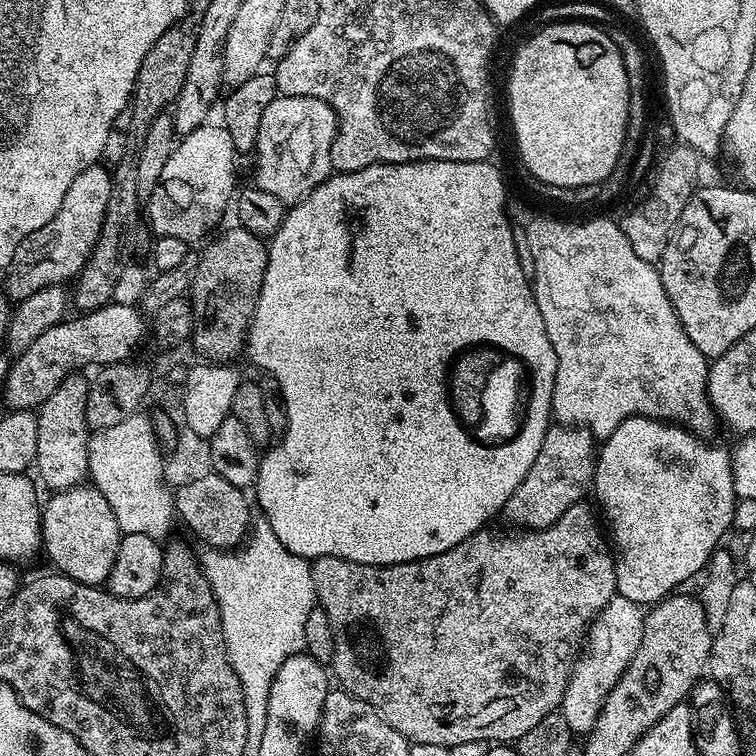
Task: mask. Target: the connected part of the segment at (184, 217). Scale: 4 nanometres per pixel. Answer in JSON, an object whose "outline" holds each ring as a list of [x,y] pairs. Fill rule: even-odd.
{"outline":[[[205,122],[197,126],[194,131],[190,134],[186,134],[185,136],[179,137],[178,143],[174,151],[170,154],[170,158],[166,162],[165,168],[162,170],[162,174],[160,175],[160,180],[154,186],[154,190],[152,191],[152,195],[147,197],[146,200],[146,220],[148,216],[148,224],[153,228],[153,233],[156,236],[182,236],[185,238],[193,238],[192,236],[204,236],[208,231],[211,230],[212,227],[215,226],[216,223],[219,222],[220,219],[224,216],[224,211],[229,211],[230,201],[233,199],[234,191],[232,192],[232,187],[236,184],[236,159],[238,159],[238,153],[236,151],[236,147],[234,146],[234,142],[230,142],[230,134],[224,129],[223,123],[216,122],[216,124],[212,124],[213,122]]]}

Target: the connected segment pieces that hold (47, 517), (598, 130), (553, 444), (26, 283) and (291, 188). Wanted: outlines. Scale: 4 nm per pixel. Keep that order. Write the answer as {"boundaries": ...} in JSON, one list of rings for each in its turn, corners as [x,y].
{"boundaries":[[[[94,486],[67,488],[52,492],[42,508],[40,522],[43,551],[48,551],[57,573],[77,580],[80,584],[103,585],[116,561],[121,530],[110,502]]],[[[555,22],[536,32],[516,52],[512,60],[512,69],[508,72],[508,112],[512,115],[512,132],[516,135],[516,148],[520,151],[520,160],[528,167],[528,176],[550,186],[576,188],[599,185],[615,170],[619,156],[623,152],[623,142],[627,137],[628,107],[630,106],[630,83],[627,82],[626,67],[618,46],[608,36],[604,28],[592,22]]],[[[553,423],[549,427],[546,438],[542,438],[542,446],[538,449],[538,458],[534,458],[534,466],[526,470],[526,478],[522,478],[522,486],[514,490],[514,494],[506,502],[502,516],[510,523],[516,524],[520,530],[548,528],[556,524],[570,506],[581,503],[584,495],[589,495],[592,479],[596,473],[597,441],[586,428],[577,428],[574,424]]],[[[97,162],[82,170],[78,178],[70,182],[70,190],[66,190],[66,198],[62,198],[62,206],[54,218],[50,218],[42,230],[34,230],[34,234],[22,238],[2,281],[9,300],[19,302],[30,298],[30,294],[38,294],[38,290],[60,286],[65,283],[63,280],[72,282],[79,277],[80,269],[88,261],[96,239],[100,237],[106,202],[110,202],[112,173],[102,165]]],[[[276,95],[262,113],[262,123],[258,125],[258,138],[254,149],[256,156],[255,187],[266,190],[266,194],[274,194],[285,204],[291,206],[309,196],[319,184],[323,184],[333,175],[330,162],[330,146],[334,146],[336,137],[336,115],[325,100],[316,96],[281,96]]]]}

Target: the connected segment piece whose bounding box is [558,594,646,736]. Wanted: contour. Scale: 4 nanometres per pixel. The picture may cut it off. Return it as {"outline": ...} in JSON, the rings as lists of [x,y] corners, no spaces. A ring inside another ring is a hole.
{"outline":[[[619,594],[606,602],[604,609],[597,614],[587,633],[582,655],[572,666],[571,678],[568,679],[563,702],[558,709],[575,735],[582,736],[591,730],[605,698],[626,670],[630,658],[634,658],[638,642],[642,642],[645,615],[641,605],[630,602],[630,598],[622,598]]]}

